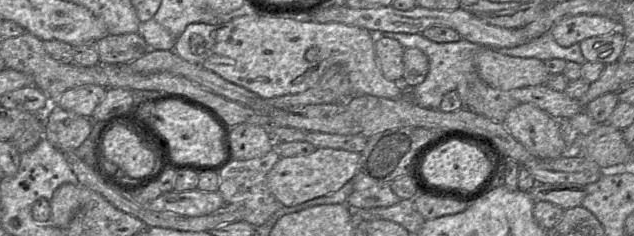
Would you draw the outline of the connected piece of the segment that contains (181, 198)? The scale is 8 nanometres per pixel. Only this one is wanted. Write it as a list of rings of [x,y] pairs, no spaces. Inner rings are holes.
[[[197,189],[184,192],[165,192],[145,204],[153,211],[169,211],[185,216],[208,215],[224,205],[225,201],[218,191],[202,192]]]

